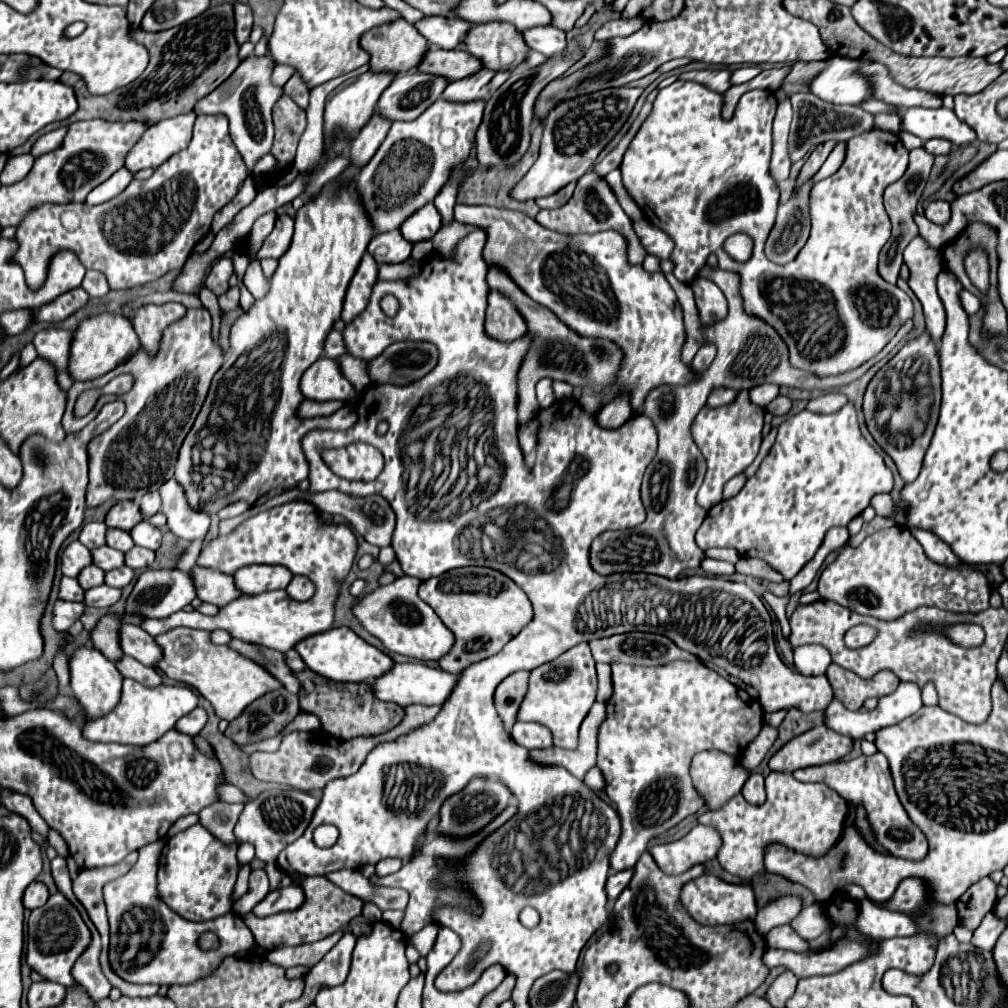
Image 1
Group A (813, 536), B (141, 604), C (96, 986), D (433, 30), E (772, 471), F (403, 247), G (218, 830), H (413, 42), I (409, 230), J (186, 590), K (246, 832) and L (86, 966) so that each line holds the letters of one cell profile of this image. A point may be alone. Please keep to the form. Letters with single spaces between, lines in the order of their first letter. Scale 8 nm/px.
A E
B J
C L
D
F
G
H
I
K

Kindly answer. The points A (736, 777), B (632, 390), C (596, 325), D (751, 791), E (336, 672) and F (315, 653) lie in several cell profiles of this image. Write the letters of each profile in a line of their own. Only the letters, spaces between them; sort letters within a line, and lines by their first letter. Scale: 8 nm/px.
A
B C
D
E F

